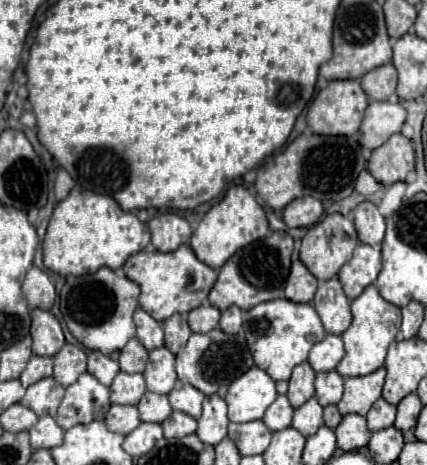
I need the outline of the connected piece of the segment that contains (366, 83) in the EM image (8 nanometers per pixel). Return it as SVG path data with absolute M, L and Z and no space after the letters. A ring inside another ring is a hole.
M386 63L368 71L360 79L360 85L364 87L370 101L386 101L396 93L396 79L398 79L396 67L392 63Z

